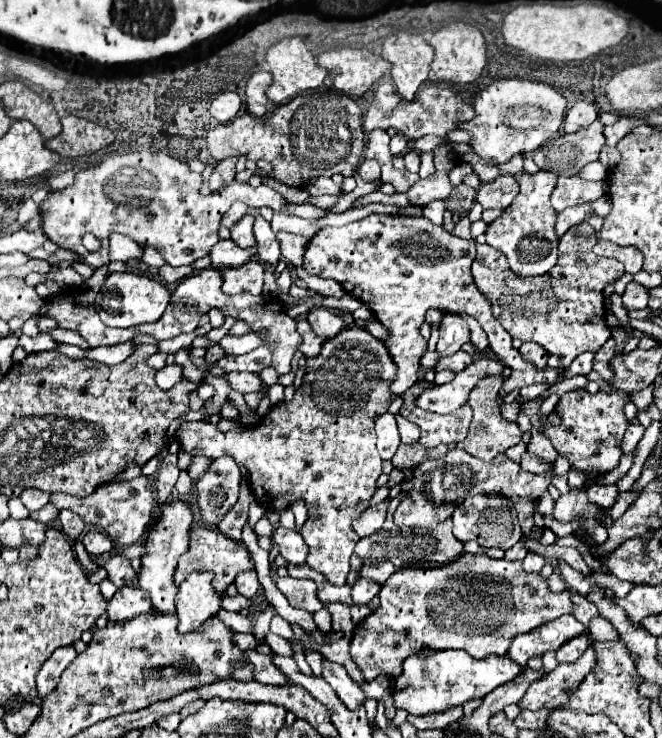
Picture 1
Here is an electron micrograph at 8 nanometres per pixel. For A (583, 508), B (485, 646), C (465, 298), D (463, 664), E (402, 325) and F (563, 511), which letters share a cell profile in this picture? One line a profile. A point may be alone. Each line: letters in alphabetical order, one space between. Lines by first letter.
A F
B
C E
D

